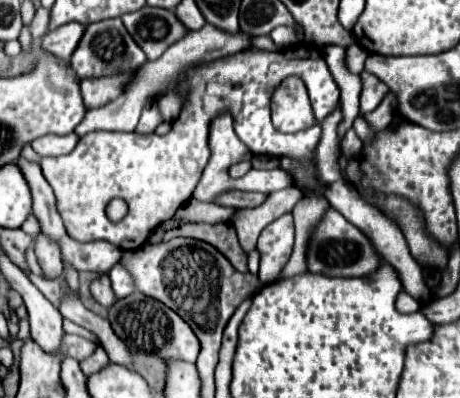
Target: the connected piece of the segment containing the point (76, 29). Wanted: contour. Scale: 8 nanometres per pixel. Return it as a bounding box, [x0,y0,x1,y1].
[41,21,87,59]

